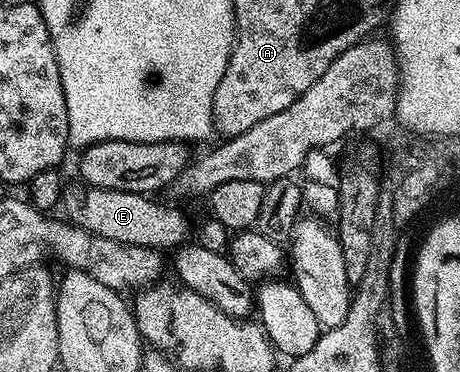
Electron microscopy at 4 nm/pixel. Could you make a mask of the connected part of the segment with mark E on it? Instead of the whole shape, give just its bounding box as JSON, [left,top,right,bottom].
[61,185,189,250]

